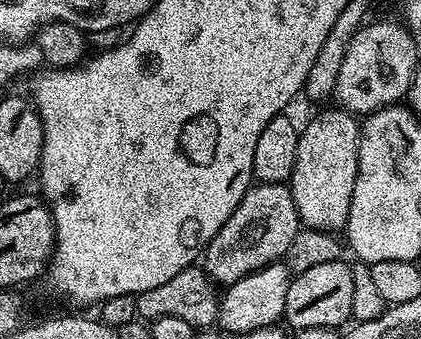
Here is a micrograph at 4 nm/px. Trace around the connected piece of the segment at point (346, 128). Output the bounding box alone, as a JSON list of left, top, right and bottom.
[289,109,361,231]

